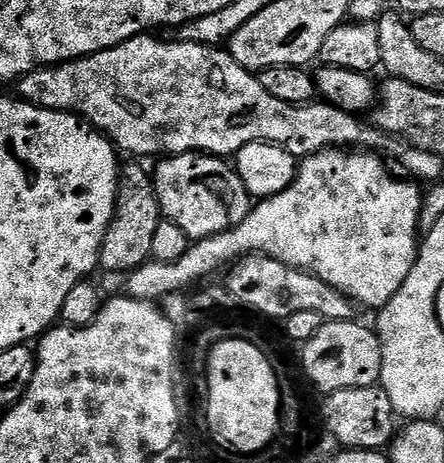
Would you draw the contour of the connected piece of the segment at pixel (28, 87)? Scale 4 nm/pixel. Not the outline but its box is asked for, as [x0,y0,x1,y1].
[17,34,388,158]

